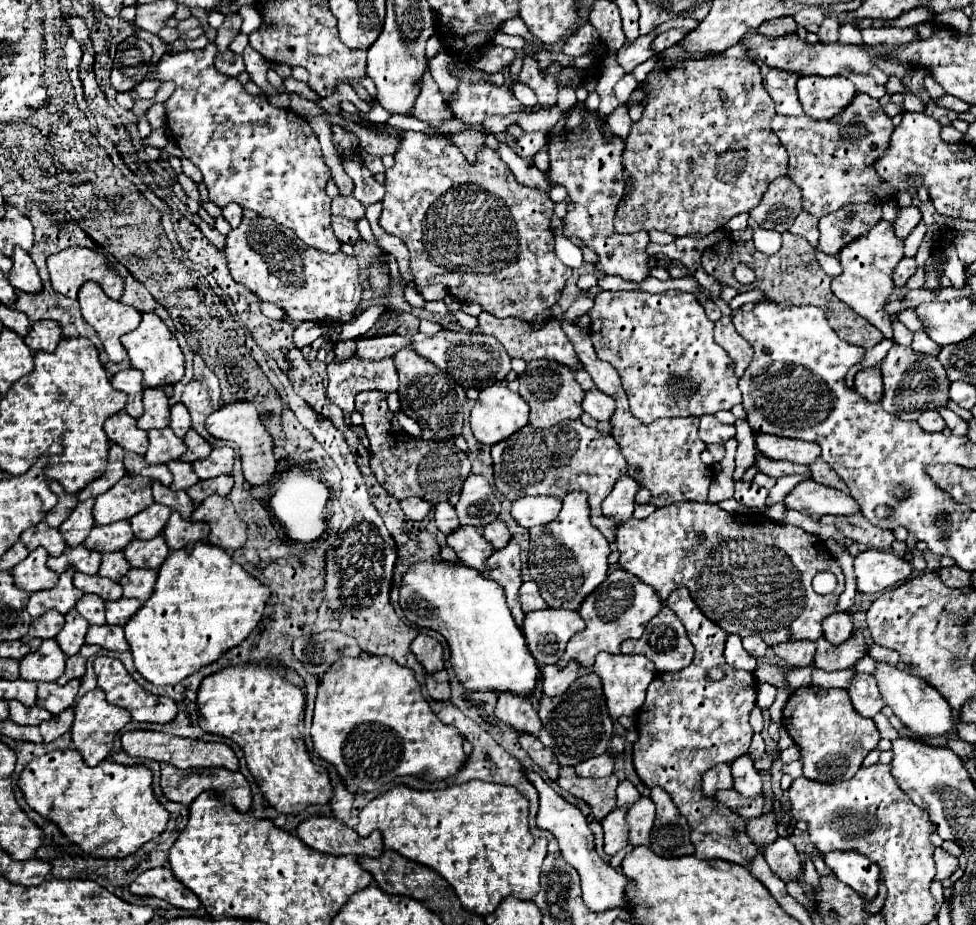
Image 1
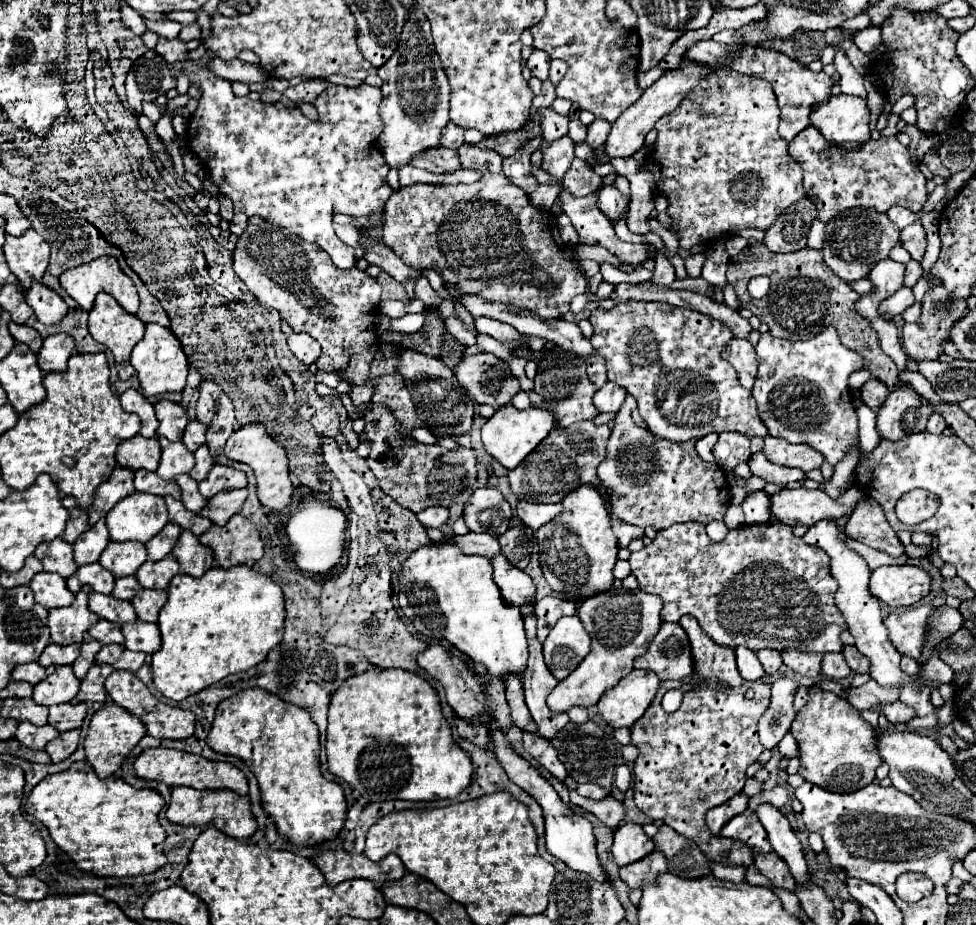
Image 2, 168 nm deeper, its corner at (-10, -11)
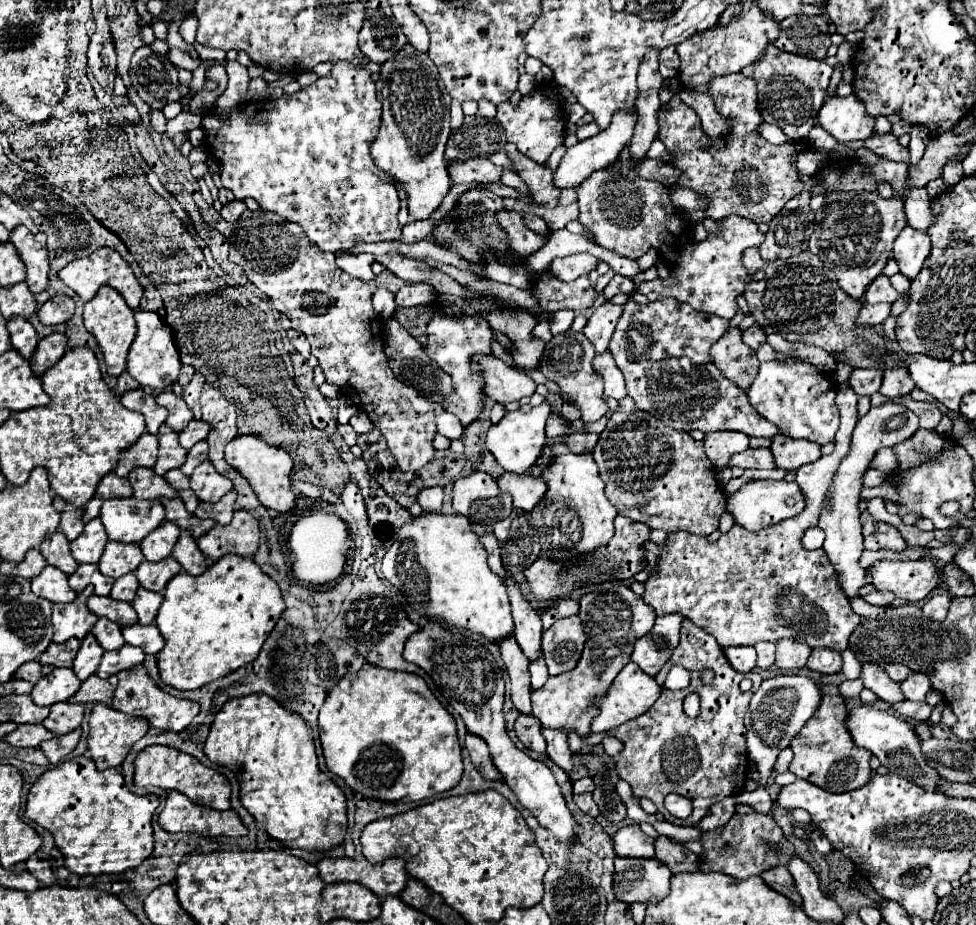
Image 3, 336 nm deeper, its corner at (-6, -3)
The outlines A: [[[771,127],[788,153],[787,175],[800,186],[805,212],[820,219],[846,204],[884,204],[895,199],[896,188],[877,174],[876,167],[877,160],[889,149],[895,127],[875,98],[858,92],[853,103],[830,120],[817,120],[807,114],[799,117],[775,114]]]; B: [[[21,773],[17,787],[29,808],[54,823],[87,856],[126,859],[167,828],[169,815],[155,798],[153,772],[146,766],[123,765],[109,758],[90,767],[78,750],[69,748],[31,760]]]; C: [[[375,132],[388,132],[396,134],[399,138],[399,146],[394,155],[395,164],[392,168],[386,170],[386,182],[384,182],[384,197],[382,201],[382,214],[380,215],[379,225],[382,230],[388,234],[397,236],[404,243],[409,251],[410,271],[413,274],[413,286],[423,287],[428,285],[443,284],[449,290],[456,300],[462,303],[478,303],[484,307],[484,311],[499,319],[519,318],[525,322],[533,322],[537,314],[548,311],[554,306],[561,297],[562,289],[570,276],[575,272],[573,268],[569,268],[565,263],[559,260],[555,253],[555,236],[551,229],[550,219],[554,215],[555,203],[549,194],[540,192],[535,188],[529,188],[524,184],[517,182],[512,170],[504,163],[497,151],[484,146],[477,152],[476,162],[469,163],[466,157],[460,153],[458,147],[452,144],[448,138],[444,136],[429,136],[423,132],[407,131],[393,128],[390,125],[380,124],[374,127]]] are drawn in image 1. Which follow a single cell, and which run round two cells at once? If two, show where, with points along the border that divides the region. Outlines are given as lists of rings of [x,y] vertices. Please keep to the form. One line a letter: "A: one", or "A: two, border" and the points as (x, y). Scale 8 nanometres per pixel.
A: one
B: one
C: one

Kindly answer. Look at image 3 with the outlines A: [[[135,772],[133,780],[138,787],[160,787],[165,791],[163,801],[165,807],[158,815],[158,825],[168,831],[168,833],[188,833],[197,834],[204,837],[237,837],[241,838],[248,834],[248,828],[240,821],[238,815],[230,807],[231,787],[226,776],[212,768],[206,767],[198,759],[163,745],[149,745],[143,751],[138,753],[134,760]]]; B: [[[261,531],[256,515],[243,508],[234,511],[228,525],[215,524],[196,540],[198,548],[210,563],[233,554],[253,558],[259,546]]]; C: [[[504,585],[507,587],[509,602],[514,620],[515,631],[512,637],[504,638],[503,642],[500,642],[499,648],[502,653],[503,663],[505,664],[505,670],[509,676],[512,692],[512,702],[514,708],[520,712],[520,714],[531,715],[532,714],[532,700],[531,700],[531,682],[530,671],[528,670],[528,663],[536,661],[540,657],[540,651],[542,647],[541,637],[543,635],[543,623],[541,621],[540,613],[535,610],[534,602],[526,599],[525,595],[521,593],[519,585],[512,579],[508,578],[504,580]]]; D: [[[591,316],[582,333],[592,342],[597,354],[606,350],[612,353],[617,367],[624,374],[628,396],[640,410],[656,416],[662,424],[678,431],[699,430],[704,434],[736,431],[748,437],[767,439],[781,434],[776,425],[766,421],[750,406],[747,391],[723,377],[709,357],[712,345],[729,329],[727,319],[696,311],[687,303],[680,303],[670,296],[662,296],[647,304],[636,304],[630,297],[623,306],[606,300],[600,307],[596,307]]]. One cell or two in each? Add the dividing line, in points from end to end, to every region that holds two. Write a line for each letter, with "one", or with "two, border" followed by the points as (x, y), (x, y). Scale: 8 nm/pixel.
A: two, border (165, 793), (177, 790), (196, 804), (216, 810), (230, 808)
B: one
C: two, border (512, 637), (520, 648), (529, 660)
D: two, border (623, 306), (623, 310), (611, 334), (607, 346), (608, 349)

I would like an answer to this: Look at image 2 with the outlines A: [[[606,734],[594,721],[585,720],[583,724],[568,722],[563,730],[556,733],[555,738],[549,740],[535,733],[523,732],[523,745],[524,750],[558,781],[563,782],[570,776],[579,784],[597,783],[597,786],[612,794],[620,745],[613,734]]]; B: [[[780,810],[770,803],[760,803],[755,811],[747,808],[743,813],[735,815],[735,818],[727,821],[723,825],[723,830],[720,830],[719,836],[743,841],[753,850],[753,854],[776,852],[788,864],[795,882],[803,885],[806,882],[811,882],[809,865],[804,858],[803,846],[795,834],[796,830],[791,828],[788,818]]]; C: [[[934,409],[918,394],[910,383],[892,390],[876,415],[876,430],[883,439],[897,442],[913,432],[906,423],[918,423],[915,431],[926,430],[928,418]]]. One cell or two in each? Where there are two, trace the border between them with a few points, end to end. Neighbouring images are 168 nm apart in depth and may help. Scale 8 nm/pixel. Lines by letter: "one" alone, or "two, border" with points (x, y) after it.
A: two, border (549, 740), (557, 754), (557, 758), (569, 775)
B: two, border (755, 811), (756, 818), (762, 825), (773, 850)
C: one

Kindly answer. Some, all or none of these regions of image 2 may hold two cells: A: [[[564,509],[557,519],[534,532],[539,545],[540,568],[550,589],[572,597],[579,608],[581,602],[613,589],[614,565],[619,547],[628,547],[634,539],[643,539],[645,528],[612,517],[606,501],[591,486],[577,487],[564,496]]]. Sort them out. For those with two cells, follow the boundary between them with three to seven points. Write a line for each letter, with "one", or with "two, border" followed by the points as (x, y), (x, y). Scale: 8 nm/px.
A: two, border (612, 517), (611, 530), (619, 546)

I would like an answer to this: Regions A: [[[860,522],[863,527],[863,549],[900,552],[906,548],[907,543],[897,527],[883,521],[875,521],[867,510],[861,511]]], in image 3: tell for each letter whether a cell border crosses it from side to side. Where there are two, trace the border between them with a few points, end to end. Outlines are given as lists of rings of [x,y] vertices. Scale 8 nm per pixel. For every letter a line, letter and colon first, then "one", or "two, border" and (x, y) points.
A: one

